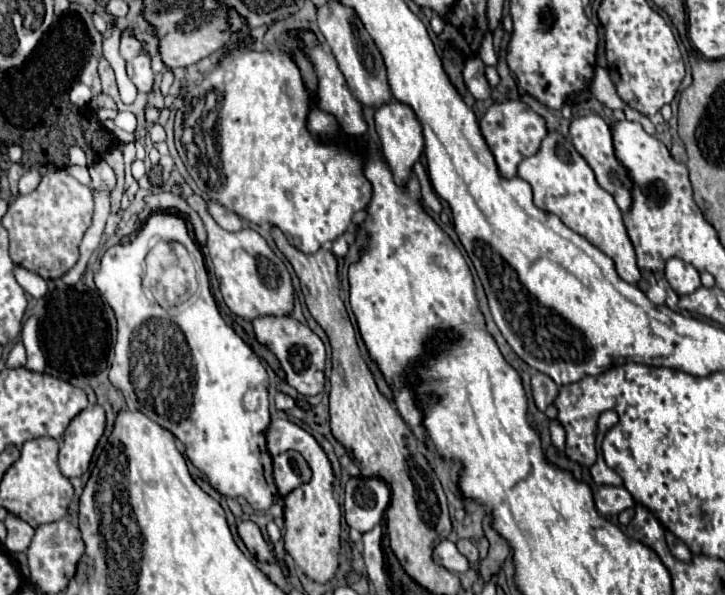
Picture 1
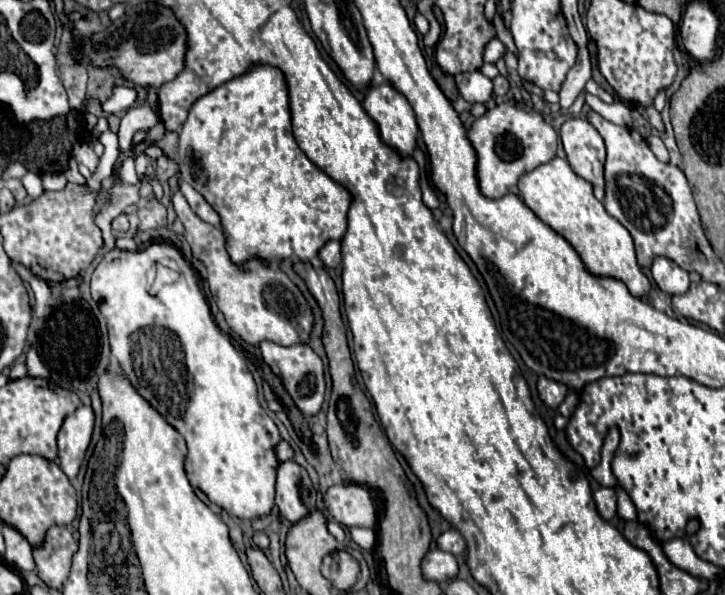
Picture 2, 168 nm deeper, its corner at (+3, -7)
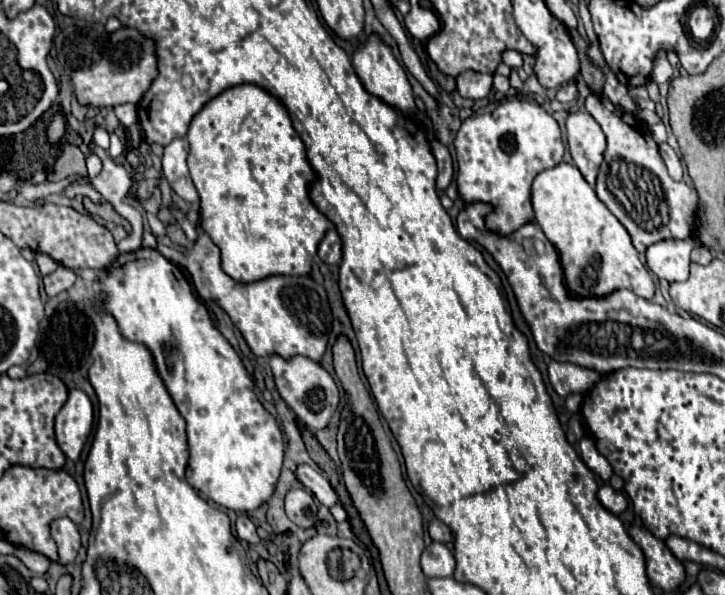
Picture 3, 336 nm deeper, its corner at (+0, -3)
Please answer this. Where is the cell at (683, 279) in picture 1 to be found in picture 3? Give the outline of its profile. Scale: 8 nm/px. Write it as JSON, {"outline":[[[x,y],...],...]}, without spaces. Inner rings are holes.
{"outline":[[[667,239],[653,243],[645,253],[647,265],[659,279],[665,279],[669,283],[687,281],[689,265],[691,265],[689,255],[693,247],[695,247],[693,239],[687,241]]]}

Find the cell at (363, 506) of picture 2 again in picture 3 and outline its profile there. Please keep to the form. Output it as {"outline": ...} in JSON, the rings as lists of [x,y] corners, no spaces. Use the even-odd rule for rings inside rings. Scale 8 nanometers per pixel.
{"outline":[[[299,465],[297,475],[299,475],[299,481],[301,481],[307,489],[313,491],[313,495],[317,497],[317,501],[319,501],[321,505],[325,505],[325,507],[329,507],[329,509],[335,507],[335,505],[339,505],[339,497],[337,497],[337,493],[335,493],[335,489],[331,487],[327,475],[317,473],[317,471],[313,471],[313,469],[307,467],[307,465]]]}

